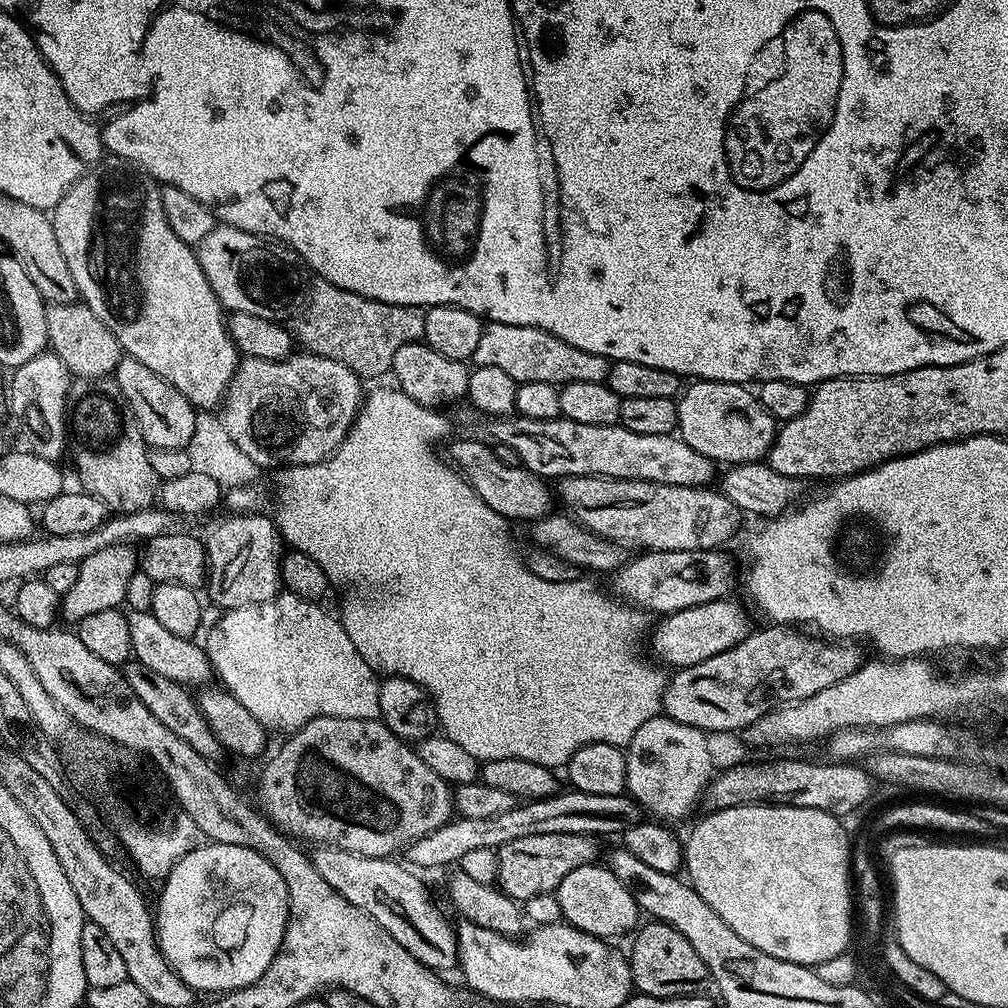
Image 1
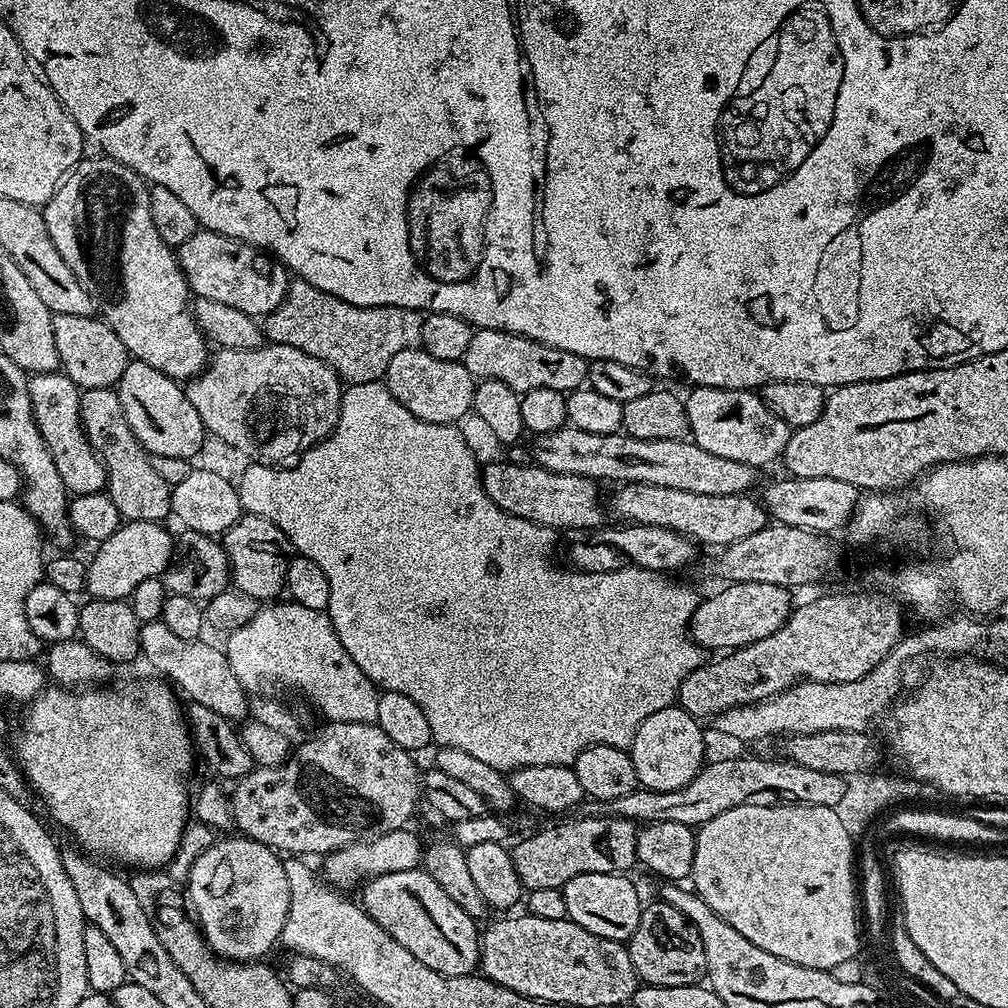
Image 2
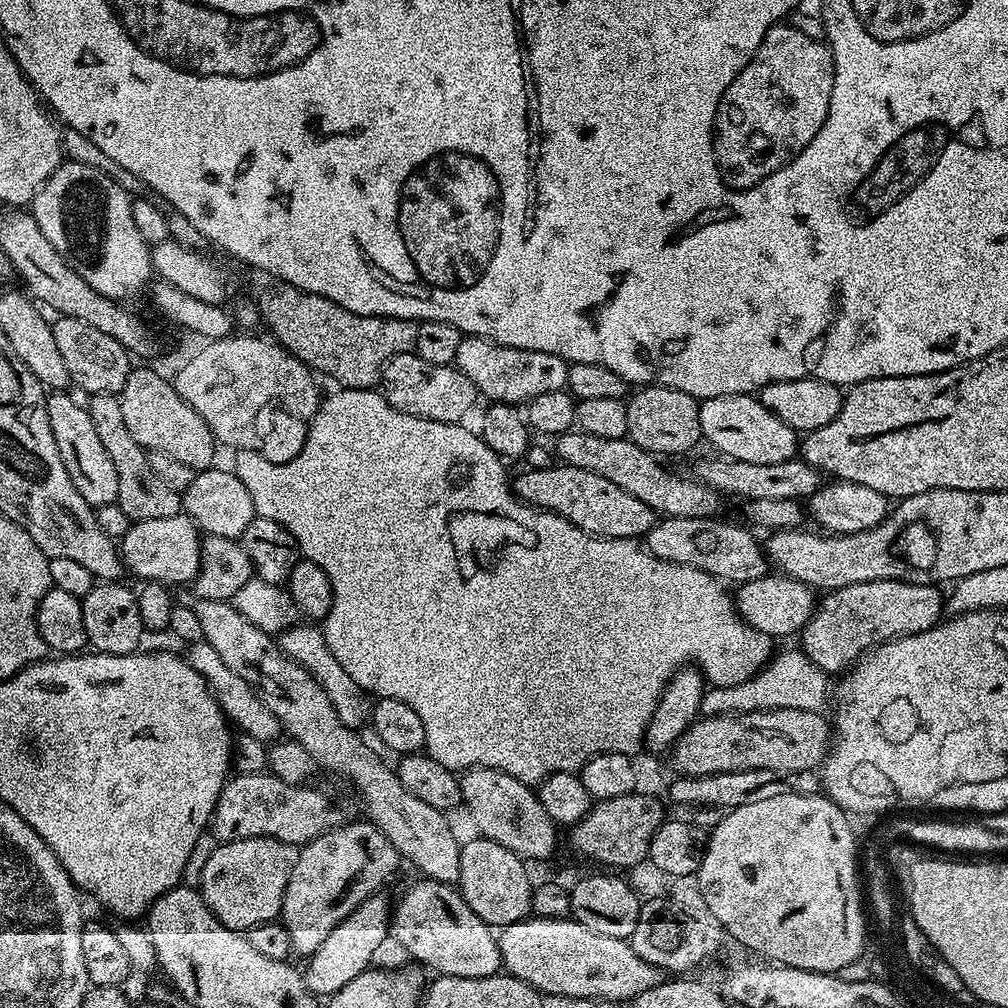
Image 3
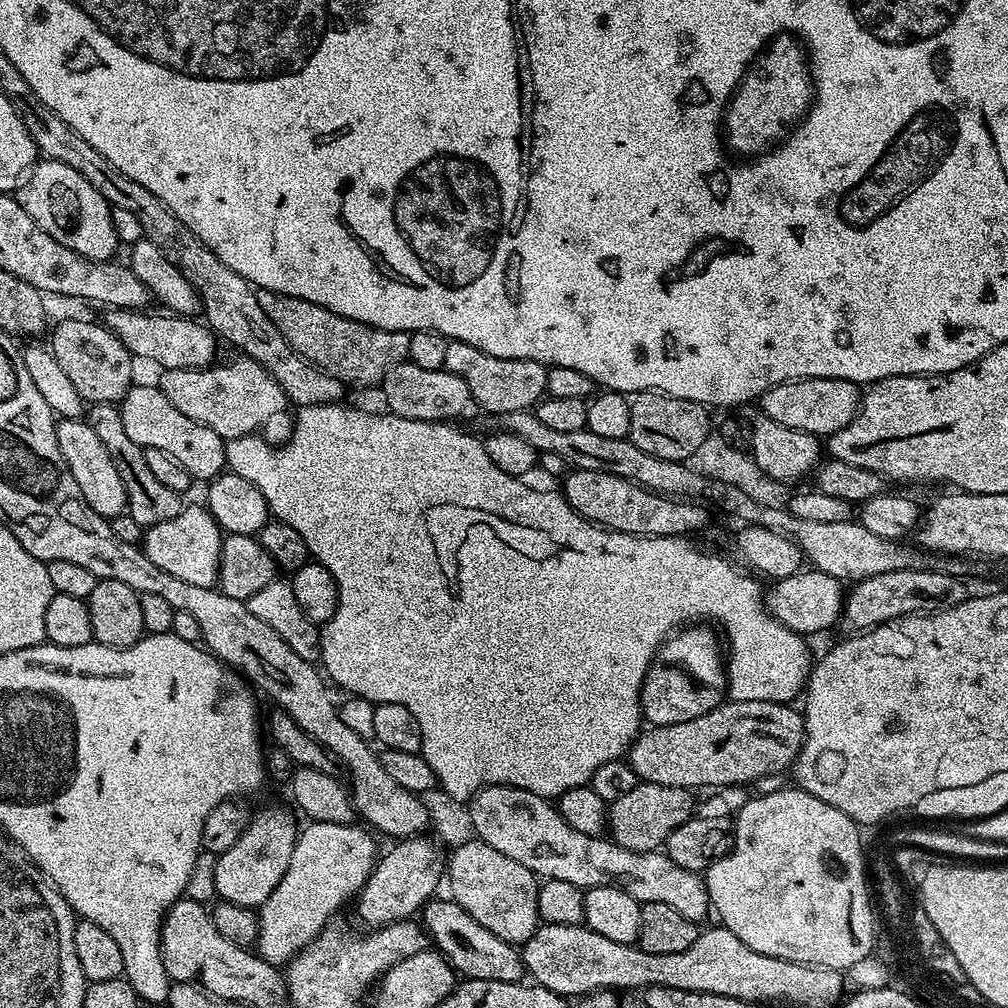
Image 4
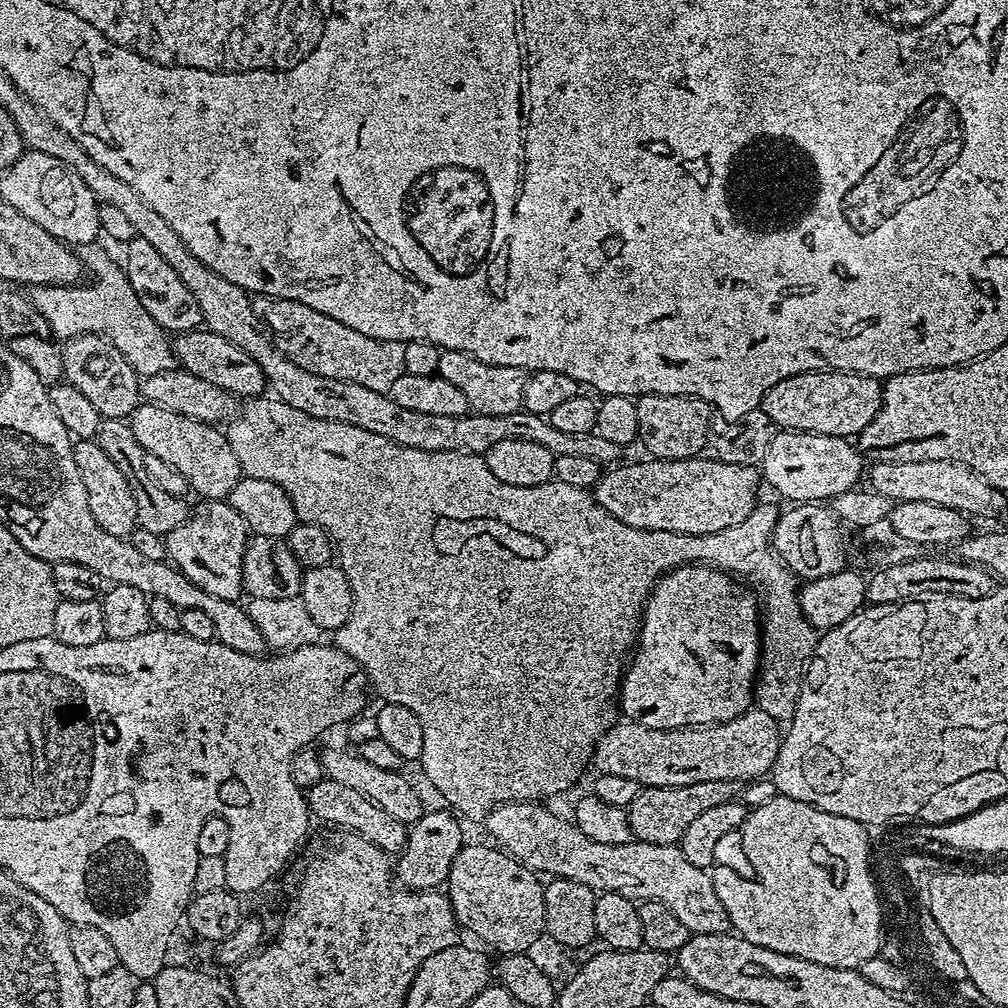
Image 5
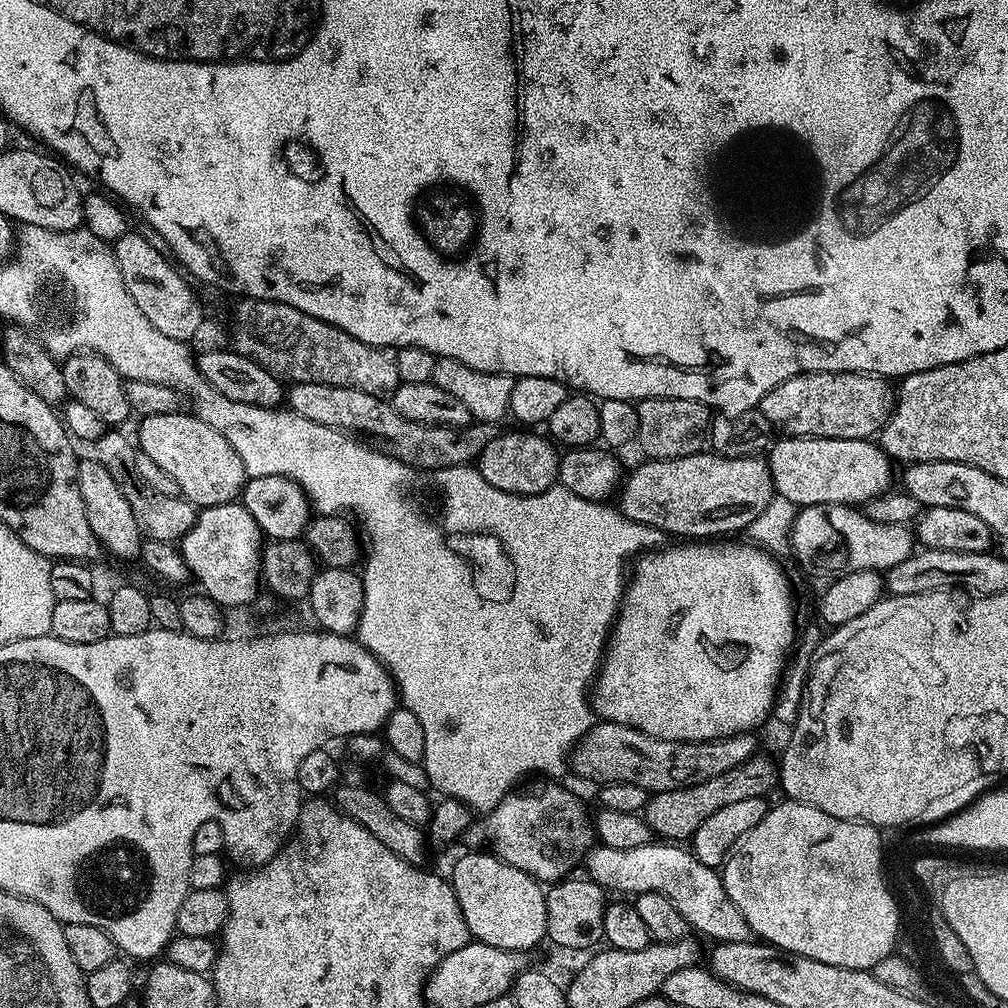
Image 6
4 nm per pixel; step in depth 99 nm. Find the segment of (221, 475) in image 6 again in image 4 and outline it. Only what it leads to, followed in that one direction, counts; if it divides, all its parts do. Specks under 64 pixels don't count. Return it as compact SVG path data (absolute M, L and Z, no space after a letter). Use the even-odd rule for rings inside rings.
M137 383L118 405L122 414L122 422L126 425L126 434L138 442L140 448L157 448L166 450L177 462L182 462L186 470L197 481L211 482L225 471L224 449L226 441L210 426L194 422L194 418L186 418L170 398L160 391L159 387Z

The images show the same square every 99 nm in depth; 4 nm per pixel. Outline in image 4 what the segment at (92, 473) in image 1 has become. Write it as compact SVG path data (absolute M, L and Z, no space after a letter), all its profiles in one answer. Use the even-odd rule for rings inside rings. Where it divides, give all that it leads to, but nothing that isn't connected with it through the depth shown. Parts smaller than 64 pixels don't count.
M93 404L87 409L86 419L90 430L98 434L98 439L110 450L110 458L114 458L114 466L118 466L118 474L122 477L122 486L126 486L126 498L128 499L127 515L134 518L140 527L147 530L158 522L170 522L170 518L178 518L178 514L186 504L181 493L168 489L163 482L150 470L146 463L144 449L133 442L126 434L126 425L122 422L122 414L119 407L114 404Z

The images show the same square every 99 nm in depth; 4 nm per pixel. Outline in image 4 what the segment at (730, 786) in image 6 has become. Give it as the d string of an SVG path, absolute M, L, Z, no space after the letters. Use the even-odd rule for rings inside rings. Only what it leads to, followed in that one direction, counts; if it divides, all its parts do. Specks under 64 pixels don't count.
M637 782L623 798L611 801L606 812L606 828L618 846L635 852L654 852L667 845L670 834L692 819L693 793L678 786L658 786Z

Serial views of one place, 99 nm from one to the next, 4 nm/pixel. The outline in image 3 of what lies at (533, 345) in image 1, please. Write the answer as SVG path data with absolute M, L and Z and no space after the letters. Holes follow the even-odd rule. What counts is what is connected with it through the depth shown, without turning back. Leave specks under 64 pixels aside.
M461 335L454 366L459 372L466 374L470 382L474 382L477 393L483 399L485 396L485 401L498 404L524 406L529 400L538 398L538 394L546 394L550 390L565 390L568 386L569 361L562 359L558 354L546 354L542 350L518 350L514 346L502 346L481 336Z

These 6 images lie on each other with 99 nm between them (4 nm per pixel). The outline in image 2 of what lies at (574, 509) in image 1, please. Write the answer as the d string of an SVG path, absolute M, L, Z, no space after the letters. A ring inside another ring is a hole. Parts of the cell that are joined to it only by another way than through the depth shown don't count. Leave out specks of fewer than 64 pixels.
M624 484L612 496L612 508L621 516L621 521L634 524L649 524L650 526L662 526L683 536L689 536L697 545L720 544L727 546L747 538L749 534L758 534L768 523L770 517L759 499L751 500L748 494L735 496L734 494L690 494L686 490L670 490L666 486L654 486L653 484Z

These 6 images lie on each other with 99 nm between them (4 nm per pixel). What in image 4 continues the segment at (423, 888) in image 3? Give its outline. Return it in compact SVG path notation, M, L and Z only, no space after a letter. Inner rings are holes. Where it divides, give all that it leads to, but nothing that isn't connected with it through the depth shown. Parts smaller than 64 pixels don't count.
M433 898L422 909L422 927L434 948L443 954L453 968L467 979L486 981L514 981L519 983L526 974L523 953L513 944L491 934L474 921L455 901Z

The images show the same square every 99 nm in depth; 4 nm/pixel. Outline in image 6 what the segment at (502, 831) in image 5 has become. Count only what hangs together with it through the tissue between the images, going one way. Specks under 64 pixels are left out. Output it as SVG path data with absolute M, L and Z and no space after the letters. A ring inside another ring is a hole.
M653 842L634 850L614 850L603 846L595 849L586 862L587 875L595 884L601 884L605 890L612 888L616 892L658 892L666 894L682 918L686 918L689 929L702 932L712 942L729 944L749 943L753 939L752 928L742 918L738 906L726 894L722 876L717 869L698 862L698 858L687 847L676 842Z

